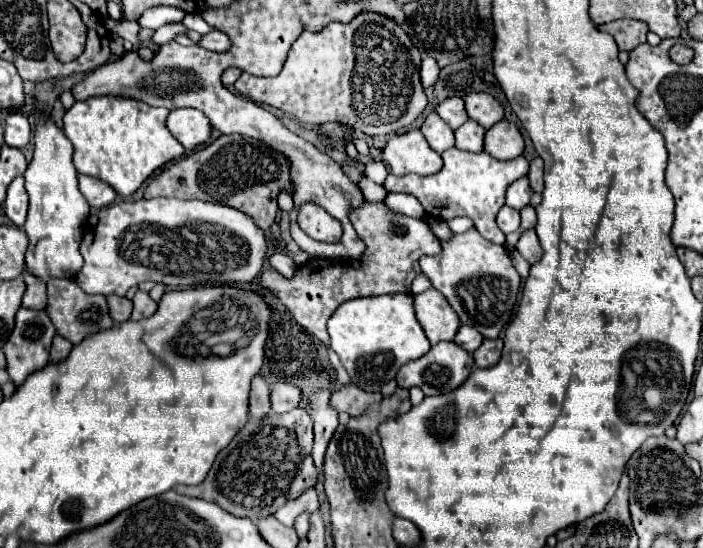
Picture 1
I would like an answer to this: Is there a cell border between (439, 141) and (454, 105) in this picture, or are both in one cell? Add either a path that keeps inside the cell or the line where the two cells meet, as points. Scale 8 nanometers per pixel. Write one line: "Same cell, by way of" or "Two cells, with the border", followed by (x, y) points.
Two cells, with the border (435, 111), (454, 131)

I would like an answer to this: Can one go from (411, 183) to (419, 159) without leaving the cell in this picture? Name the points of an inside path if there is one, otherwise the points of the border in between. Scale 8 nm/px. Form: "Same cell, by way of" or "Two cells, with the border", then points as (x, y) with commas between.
Two cells, with the border (390, 173), (397, 176), (412, 173), (421, 176), (437, 174), (443, 168), (442, 154)

